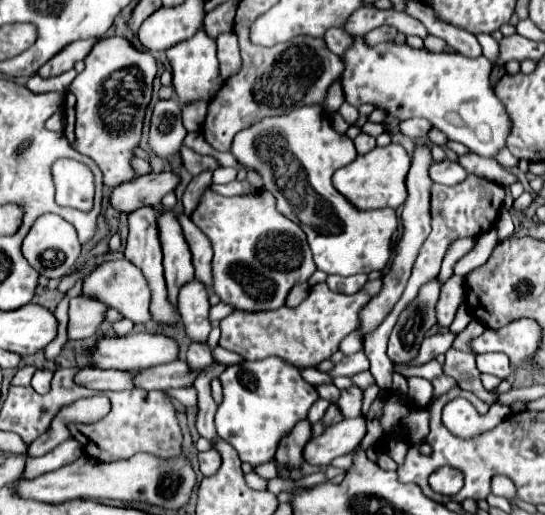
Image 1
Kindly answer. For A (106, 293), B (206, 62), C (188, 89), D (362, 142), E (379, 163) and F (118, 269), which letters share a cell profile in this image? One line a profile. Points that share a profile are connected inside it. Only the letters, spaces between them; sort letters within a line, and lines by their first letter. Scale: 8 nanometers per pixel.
A F
B C
D
E

